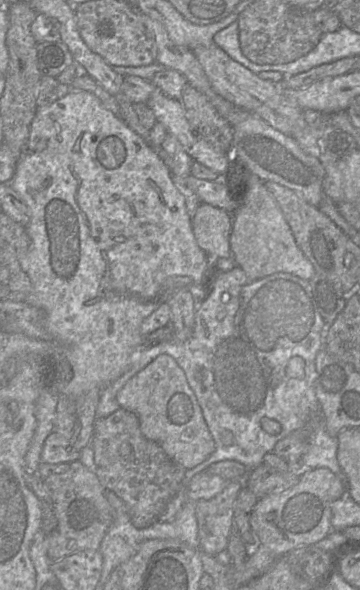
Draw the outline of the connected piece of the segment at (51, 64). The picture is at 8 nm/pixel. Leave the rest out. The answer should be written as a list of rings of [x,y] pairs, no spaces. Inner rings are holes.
[[[62,41],[37,43],[36,49],[42,76],[57,78],[74,62],[71,52]]]

